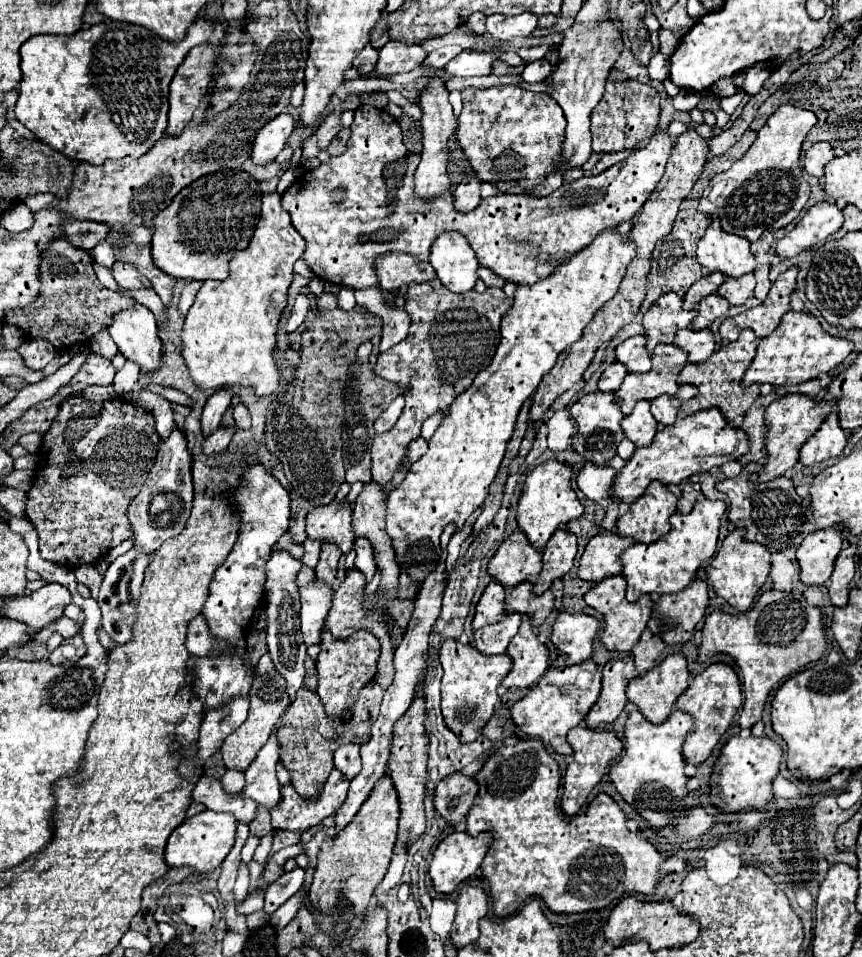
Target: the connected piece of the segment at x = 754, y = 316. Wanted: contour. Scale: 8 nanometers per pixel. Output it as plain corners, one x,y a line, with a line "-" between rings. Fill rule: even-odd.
796,266
788,268
784,274
776,278
768,292
768,298
760,306
750,308
734,318
726,318
720,326
720,336
732,342
744,328
752,328
758,338
764,338
770,332
774,332
782,316
790,310
790,294
796,288
796,274
798,274

